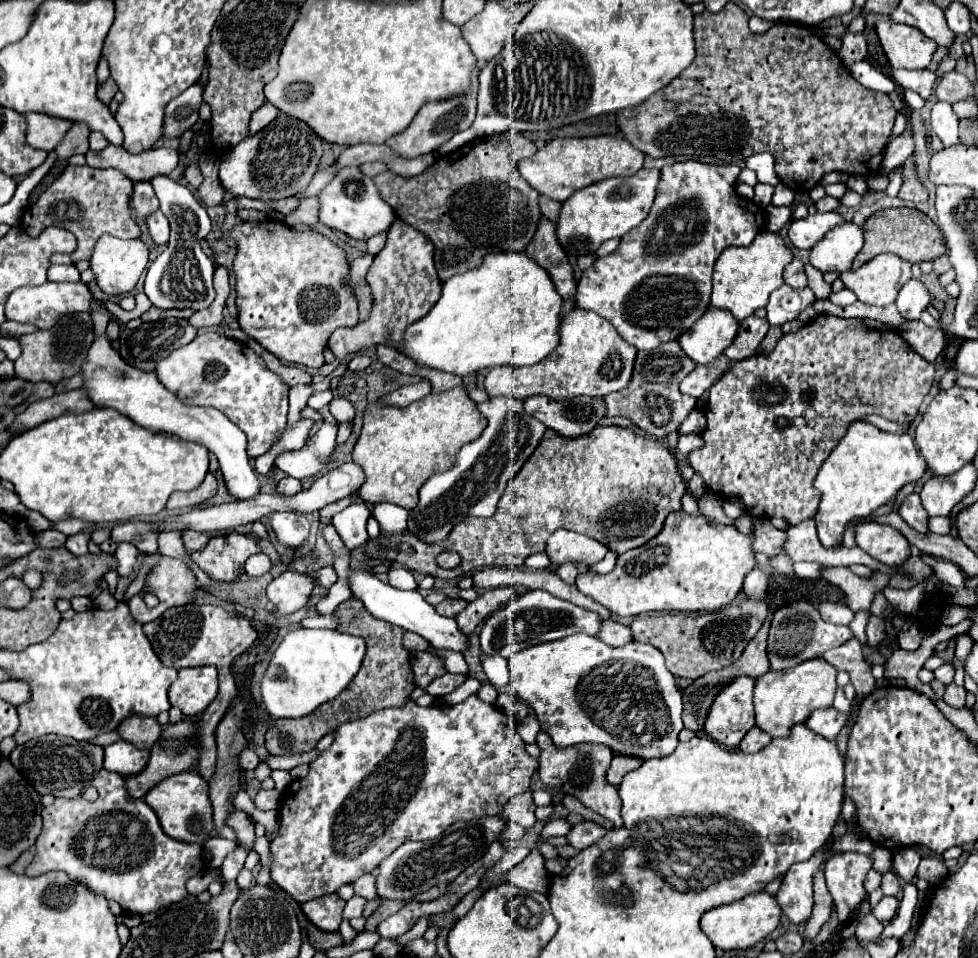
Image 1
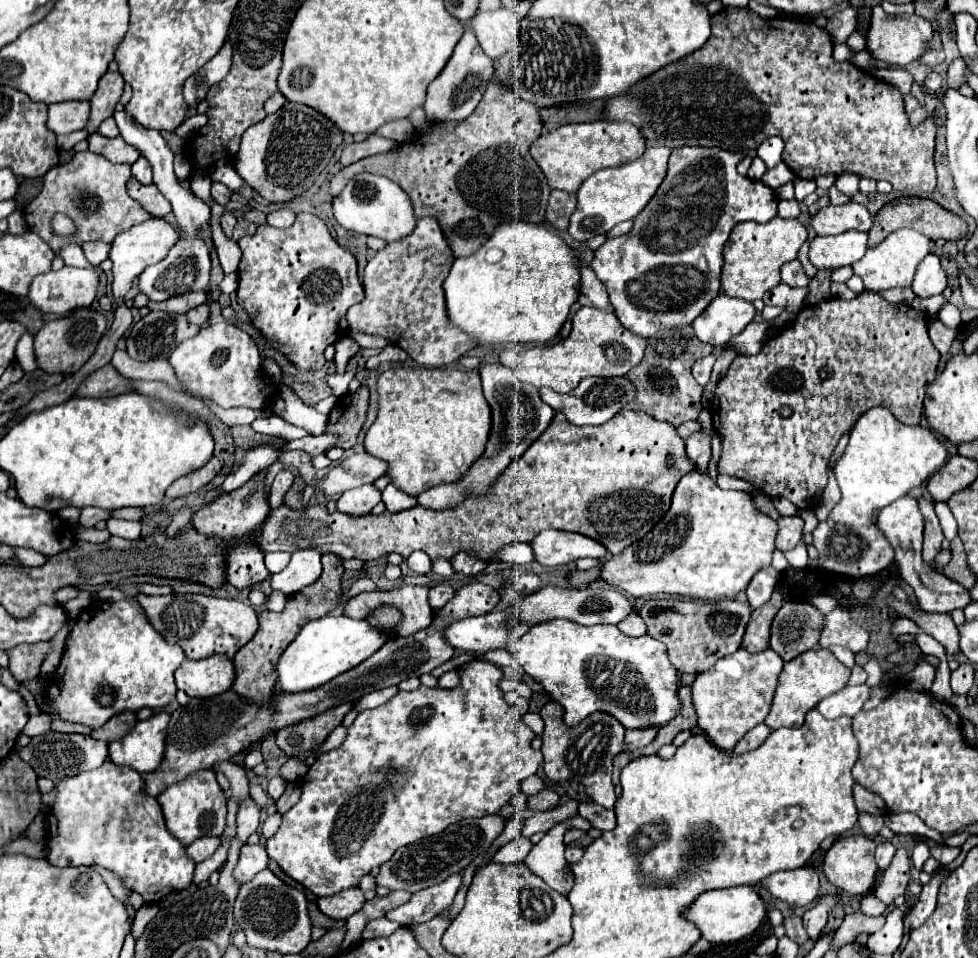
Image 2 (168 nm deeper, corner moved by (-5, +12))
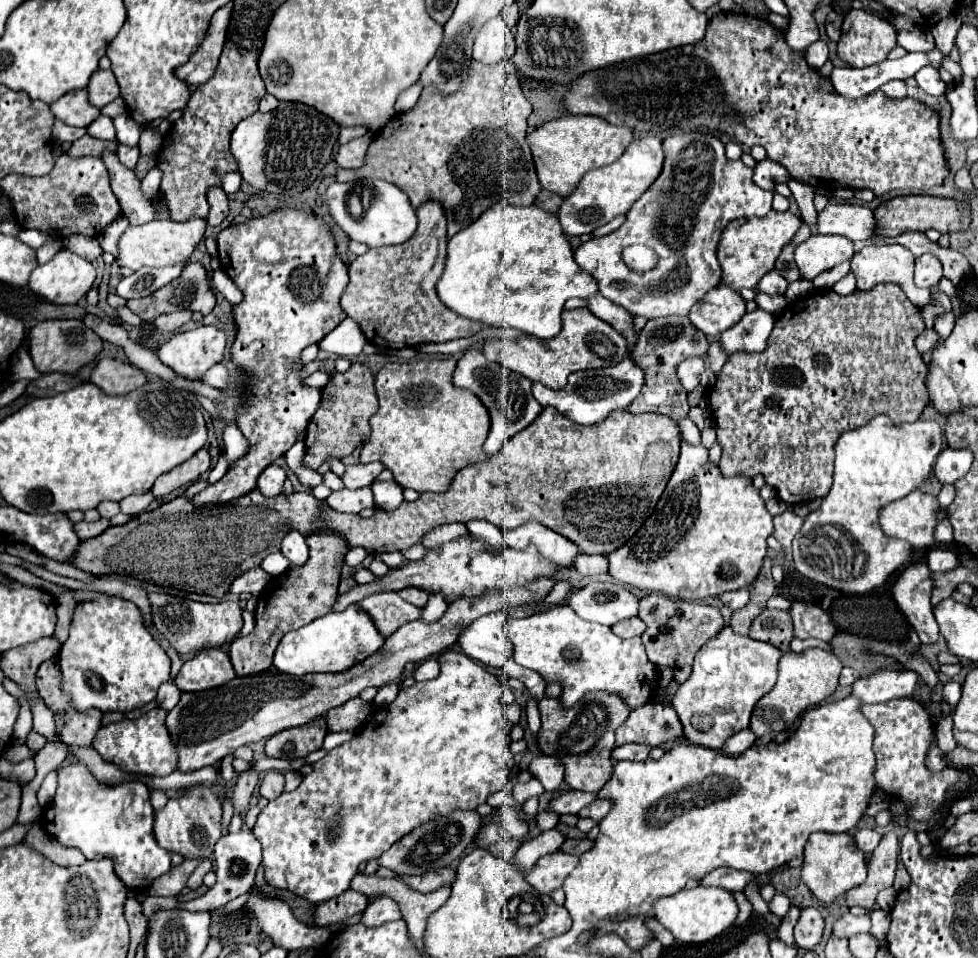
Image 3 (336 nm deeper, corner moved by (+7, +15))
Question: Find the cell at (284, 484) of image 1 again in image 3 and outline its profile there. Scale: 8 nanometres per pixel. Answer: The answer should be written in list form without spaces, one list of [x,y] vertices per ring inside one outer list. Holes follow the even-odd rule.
[[[269,465],[265,467],[265,471],[259,475],[257,481],[257,489],[265,495],[265,497],[275,497],[283,491],[283,481],[285,481],[285,469],[277,467],[277,465]]]

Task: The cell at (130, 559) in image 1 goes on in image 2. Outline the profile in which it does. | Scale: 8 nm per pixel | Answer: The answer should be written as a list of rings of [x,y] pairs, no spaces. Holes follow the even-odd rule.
[[[109,518],[106,520],[106,527],[111,535],[116,535],[128,540],[137,540],[137,536],[141,536],[141,521]]]

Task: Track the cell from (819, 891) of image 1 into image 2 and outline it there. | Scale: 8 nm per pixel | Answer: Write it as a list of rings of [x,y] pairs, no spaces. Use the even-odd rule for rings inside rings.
[[[823,894],[823,896],[819,896],[819,902],[803,914],[803,926],[805,926],[811,940],[817,940],[821,936],[821,932],[827,924],[827,914],[833,906],[839,904],[839,900],[841,900],[839,894],[835,894],[835,896]]]

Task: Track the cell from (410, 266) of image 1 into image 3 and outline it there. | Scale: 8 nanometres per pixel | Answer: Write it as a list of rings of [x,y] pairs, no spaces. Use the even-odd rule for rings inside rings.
[[[427,201],[417,209],[419,217],[419,227],[413,239],[401,243],[401,245],[391,245],[391,247],[379,247],[379,249],[369,249],[365,255],[357,257],[349,265],[349,285],[345,287],[341,295],[341,307],[343,311],[359,321],[361,331],[365,333],[367,341],[385,349],[403,349],[405,347],[415,347],[421,343],[445,343],[451,339],[459,337],[471,337],[485,329],[485,323],[465,319],[445,307],[437,295],[437,281],[443,275],[445,269],[445,259],[447,259],[447,219],[441,201]]]

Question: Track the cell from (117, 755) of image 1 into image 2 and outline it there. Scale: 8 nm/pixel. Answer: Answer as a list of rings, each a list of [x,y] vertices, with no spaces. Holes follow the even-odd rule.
[[[157,712],[151,718],[139,722],[125,738],[109,742],[109,760],[129,766],[139,774],[151,772],[157,768],[157,764],[161,764],[167,722],[169,712]]]

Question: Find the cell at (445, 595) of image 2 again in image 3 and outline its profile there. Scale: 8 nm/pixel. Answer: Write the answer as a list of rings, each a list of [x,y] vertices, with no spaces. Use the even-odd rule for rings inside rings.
[[[413,587],[401,589],[399,593],[401,593],[401,597],[403,597],[405,601],[409,601],[411,605],[417,605],[417,607],[423,607],[423,605],[427,603],[427,599],[429,599],[429,593],[425,593],[425,591],[421,591],[421,589],[413,589]]]

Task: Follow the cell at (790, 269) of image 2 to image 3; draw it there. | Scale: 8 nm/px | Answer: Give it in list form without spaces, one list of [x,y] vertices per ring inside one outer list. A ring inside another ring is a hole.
[[[773,269],[773,271],[769,271],[769,273],[763,277],[763,281],[759,281],[757,291],[767,293],[767,295],[783,295],[785,289],[787,289],[787,285],[789,285],[789,283],[777,273],[777,269]]]

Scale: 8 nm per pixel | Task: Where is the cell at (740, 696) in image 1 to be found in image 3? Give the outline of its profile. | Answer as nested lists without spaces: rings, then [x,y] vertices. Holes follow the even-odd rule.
[[[725,627],[709,639],[695,655],[691,677],[679,685],[671,705],[677,711],[689,743],[719,751],[737,731],[749,727],[753,705],[773,689],[777,681],[777,663],[783,651],[775,645],[755,641]]]

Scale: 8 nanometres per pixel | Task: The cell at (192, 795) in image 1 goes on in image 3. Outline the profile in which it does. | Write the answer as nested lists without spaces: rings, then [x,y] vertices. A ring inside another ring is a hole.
[[[193,787],[179,799],[169,799],[169,803],[155,813],[155,839],[157,843],[179,853],[185,859],[209,859],[213,847],[221,837],[221,801],[209,787]]]

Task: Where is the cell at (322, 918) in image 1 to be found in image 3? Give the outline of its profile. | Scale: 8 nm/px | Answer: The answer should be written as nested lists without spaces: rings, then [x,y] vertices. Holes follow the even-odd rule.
[[[349,889],[343,895],[339,895],[335,899],[329,899],[327,903],[317,905],[315,923],[319,927],[331,925],[331,923],[341,923],[341,921],[345,921],[345,919],[349,919],[349,917],[353,917],[357,913],[363,913],[367,903],[369,903],[369,897]]]

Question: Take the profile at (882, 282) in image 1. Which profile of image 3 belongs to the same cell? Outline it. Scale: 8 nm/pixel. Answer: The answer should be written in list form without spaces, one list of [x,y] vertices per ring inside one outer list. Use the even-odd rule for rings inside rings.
[[[869,243],[851,259],[851,271],[857,277],[859,291],[871,291],[879,283],[899,283],[905,289],[909,301],[913,301],[917,307],[933,305],[933,297],[929,289],[919,289],[913,283],[913,265],[915,265],[915,257],[909,249],[901,245],[885,245],[885,243]]]

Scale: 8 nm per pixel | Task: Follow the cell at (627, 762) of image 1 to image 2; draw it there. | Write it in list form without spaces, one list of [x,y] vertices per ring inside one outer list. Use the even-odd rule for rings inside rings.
[[[643,728],[643,730],[627,730],[625,732],[625,748],[637,750],[645,748],[657,734],[657,728]]]

